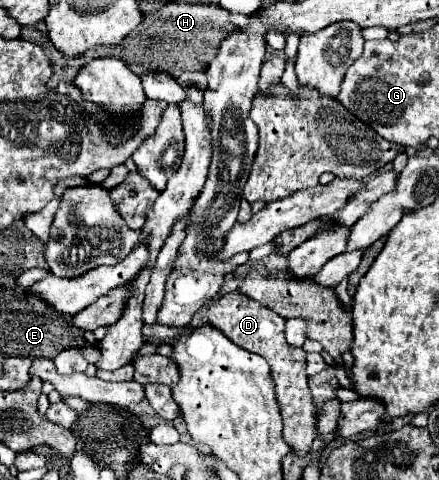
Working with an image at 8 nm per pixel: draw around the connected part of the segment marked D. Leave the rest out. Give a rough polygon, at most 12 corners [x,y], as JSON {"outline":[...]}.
{"outline":[[241,292],[207,308],[209,324],[263,356],[295,454],[317,434],[307,352],[285,318]]}

